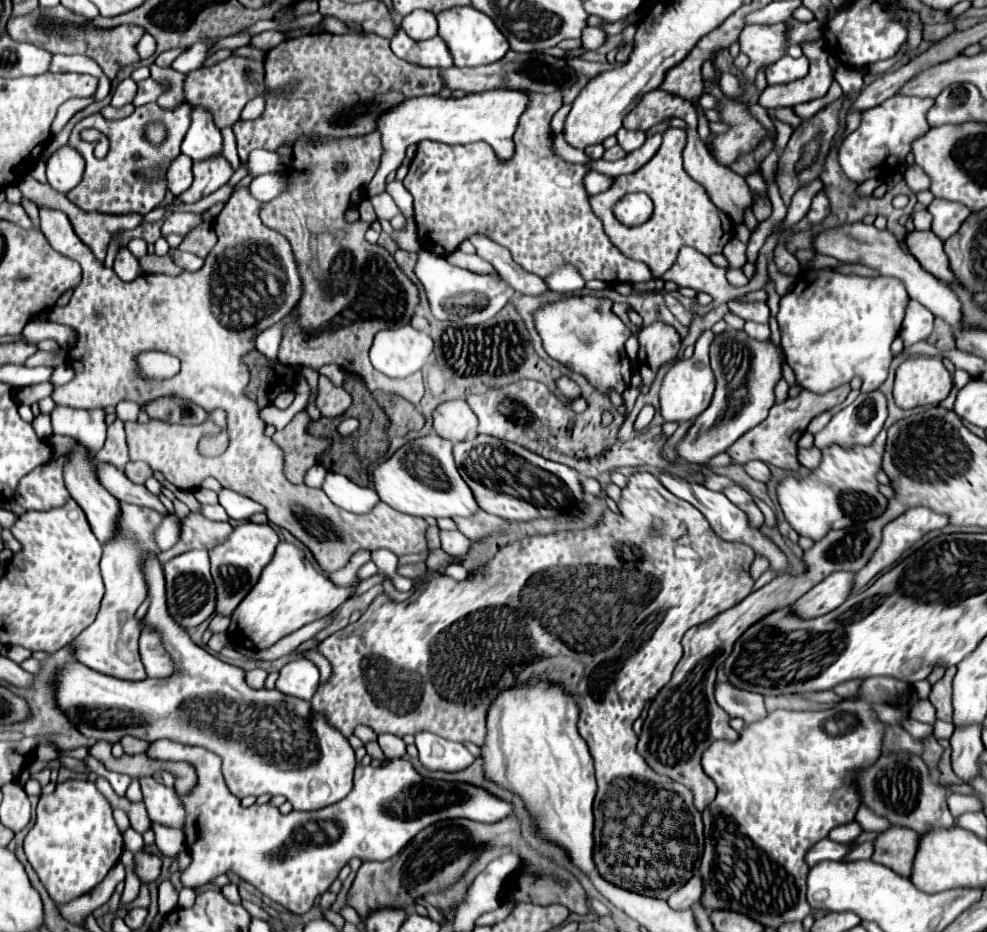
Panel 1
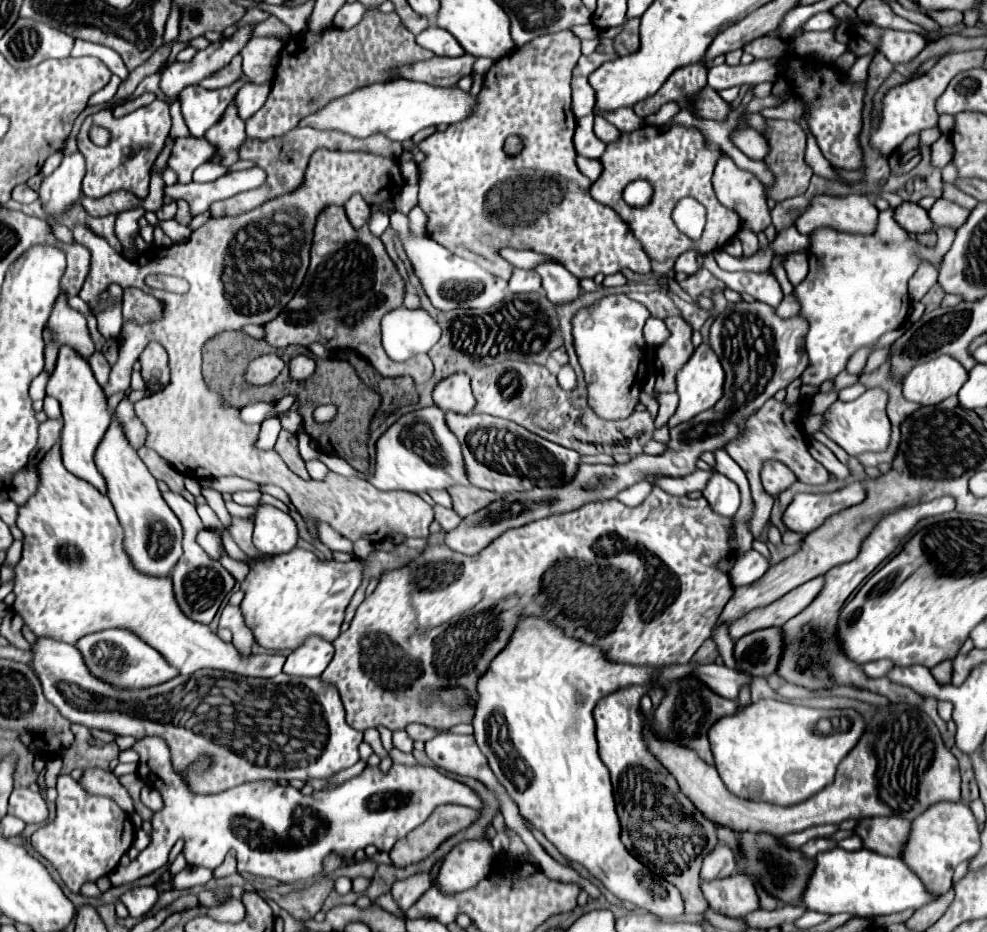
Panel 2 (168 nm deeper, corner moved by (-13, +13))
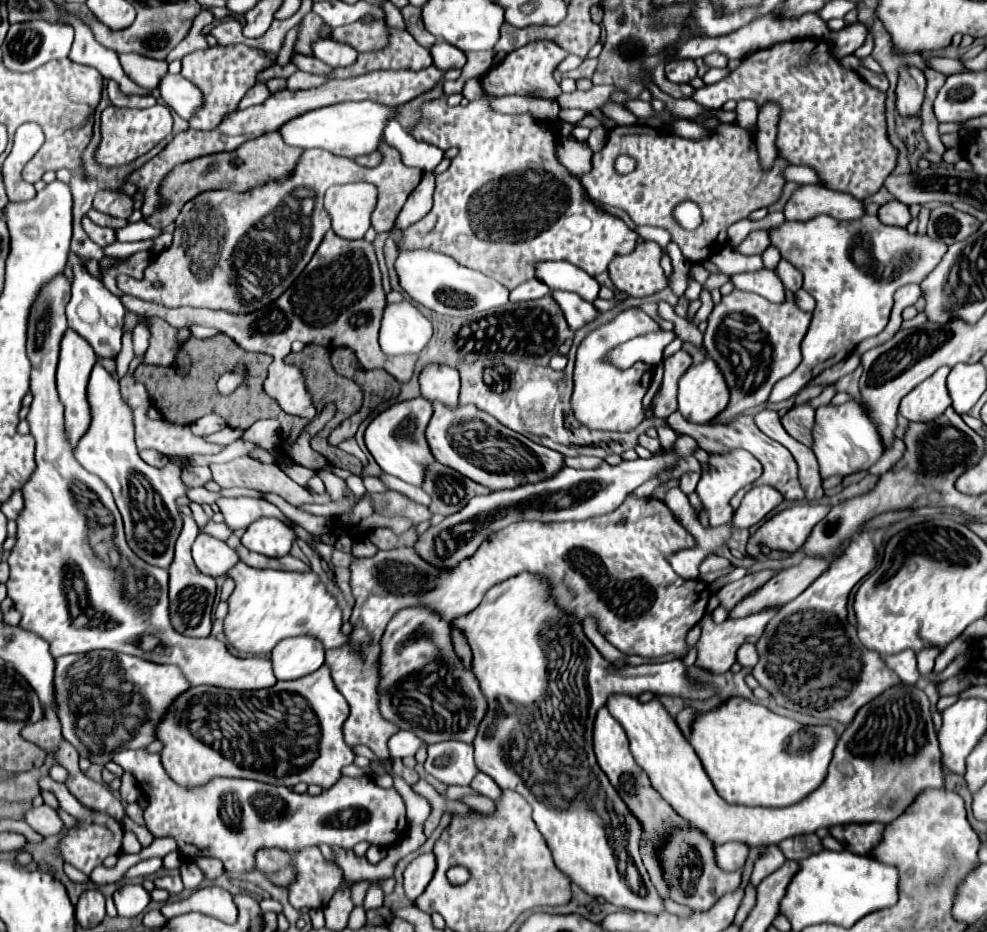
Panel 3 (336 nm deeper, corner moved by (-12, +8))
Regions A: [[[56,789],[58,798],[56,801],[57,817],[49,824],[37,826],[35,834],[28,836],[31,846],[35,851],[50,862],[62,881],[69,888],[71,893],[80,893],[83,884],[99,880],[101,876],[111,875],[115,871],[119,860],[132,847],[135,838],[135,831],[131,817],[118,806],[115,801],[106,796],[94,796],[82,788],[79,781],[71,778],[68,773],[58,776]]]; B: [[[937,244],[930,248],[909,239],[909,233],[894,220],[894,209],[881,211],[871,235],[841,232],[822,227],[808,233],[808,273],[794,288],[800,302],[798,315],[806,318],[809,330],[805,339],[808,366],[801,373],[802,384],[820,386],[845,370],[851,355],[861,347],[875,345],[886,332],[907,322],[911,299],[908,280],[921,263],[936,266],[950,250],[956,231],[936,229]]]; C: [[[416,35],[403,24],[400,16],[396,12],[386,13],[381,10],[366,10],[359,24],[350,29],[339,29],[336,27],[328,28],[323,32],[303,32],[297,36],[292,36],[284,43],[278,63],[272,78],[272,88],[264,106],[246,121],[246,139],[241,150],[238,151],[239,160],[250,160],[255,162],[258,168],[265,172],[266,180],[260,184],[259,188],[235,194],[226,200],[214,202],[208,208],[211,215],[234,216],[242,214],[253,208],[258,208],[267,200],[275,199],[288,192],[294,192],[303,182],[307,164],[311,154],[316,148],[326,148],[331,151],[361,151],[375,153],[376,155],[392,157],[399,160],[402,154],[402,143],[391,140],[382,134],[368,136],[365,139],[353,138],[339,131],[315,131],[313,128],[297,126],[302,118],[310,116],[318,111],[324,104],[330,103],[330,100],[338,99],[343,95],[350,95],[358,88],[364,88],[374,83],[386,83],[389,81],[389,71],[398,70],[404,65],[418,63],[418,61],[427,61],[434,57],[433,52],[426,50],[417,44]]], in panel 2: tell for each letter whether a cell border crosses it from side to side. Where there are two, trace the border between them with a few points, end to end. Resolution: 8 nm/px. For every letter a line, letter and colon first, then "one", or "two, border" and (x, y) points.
A: one
B: one
C: two, border (296, 126), (272, 138), (248, 139)

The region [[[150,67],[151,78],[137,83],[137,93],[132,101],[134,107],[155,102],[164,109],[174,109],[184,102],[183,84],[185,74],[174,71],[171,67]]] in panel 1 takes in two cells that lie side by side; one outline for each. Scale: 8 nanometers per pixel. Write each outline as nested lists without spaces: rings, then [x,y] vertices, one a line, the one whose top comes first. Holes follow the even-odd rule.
[[[156,64],[149,67],[151,79],[155,79],[159,84],[164,85],[163,93],[158,96],[155,103],[164,109],[174,109],[177,105],[183,104],[185,74],[174,71],[171,67],[158,67]]]
[[[143,79],[137,83],[137,93],[132,101],[134,107],[142,106],[150,102],[156,102],[158,96],[163,93],[164,85],[155,79]]]

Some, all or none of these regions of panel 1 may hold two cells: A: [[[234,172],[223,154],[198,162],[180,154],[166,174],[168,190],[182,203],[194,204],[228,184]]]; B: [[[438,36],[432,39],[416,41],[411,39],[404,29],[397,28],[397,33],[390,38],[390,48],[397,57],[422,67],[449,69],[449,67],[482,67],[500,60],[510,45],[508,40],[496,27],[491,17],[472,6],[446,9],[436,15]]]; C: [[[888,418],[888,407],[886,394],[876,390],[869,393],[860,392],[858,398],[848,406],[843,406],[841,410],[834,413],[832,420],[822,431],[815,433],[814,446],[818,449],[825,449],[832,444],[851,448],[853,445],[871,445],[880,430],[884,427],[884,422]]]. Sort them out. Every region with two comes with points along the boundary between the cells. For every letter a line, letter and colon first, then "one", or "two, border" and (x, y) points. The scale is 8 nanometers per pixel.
A: two, border (193, 162), (191, 184), (176, 195)
B: two, border (438, 36), (447, 46), (454, 65)
C: one

